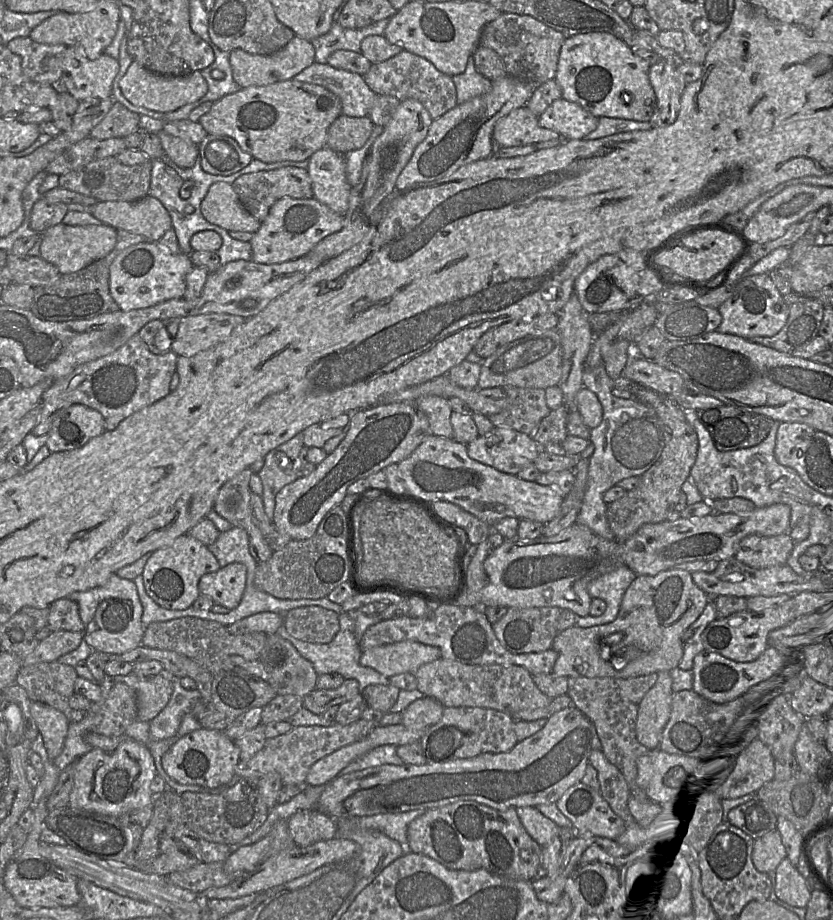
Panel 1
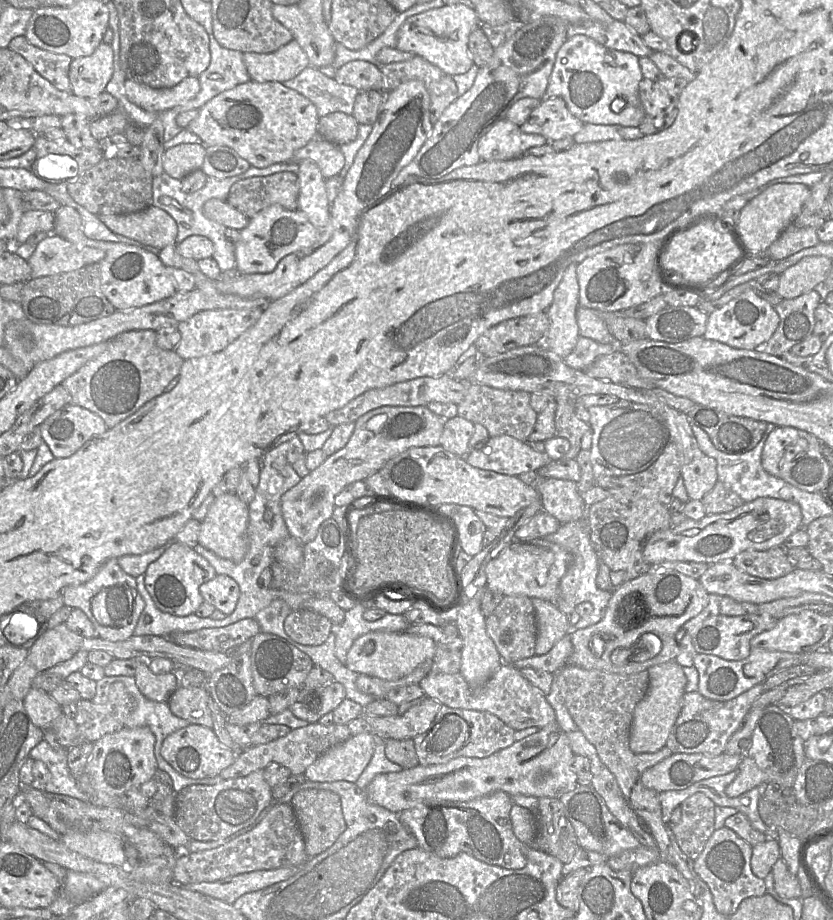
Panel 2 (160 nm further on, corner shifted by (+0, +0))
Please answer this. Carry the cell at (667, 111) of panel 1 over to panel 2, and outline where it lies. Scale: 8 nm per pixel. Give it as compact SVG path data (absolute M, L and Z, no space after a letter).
M643 78L639 96L644 108L643 120L638 126L643 135L651 135L669 128L679 109L679 96L671 95L657 81Z

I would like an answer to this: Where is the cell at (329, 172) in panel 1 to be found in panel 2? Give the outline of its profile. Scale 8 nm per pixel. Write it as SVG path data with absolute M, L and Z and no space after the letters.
M309 159L299 162L298 210L318 229L323 229L330 220L330 202L326 181L318 165Z

